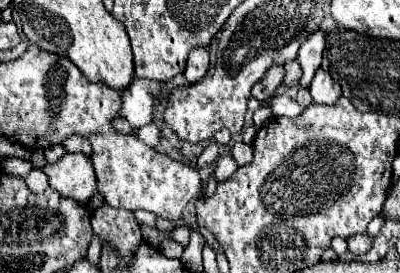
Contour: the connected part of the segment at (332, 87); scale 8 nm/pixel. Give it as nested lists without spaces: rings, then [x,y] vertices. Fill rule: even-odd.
[[[318,69],[310,87],[308,87],[312,101],[322,103],[322,105],[334,105],[340,97],[340,85],[330,77],[330,73]]]

